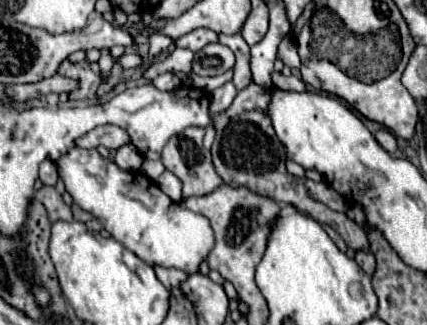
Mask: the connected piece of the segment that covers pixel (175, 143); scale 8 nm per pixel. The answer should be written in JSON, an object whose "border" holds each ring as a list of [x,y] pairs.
{"border":[[[187,127],[183,133],[179,135],[173,135],[165,149],[163,149],[163,165],[165,169],[169,169],[171,173],[175,173],[181,183],[183,183],[183,199],[189,199],[189,197],[195,197],[195,195],[207,195],[211,191],[215,191],[223,181],[221,177],[217,175],[215,167],[213,167],[213,161],[211,161],[211,151],[207,151],[203,147],[203,135],[205,135],[205,129],[201,127]]]}

